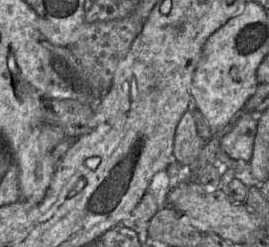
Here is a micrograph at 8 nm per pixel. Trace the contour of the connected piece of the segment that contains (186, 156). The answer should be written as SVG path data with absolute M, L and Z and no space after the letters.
M186 111L175 131L173 160L183 167L192 166L205 142L197 133L193 111Z

